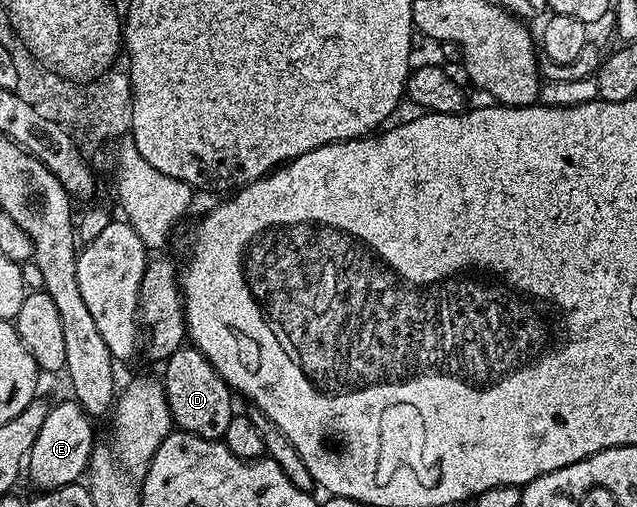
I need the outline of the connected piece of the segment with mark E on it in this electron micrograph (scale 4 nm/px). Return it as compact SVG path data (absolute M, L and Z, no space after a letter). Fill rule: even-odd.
M77 400L60 402L47 409L44 424L30 449L28 474L30 482L39 491L55 490L61 486L73 486L87 473L90 457L96 445L94 426L89 414Z

